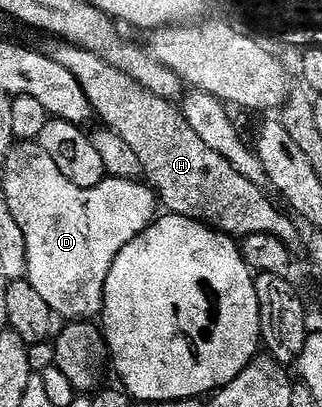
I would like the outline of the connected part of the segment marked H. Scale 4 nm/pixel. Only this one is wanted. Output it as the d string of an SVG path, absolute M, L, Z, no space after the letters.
M48 40L48 43L42 46L42 53L50 60L54 60L54 64L62 64L62 68L66 68L70 76L74 76L74 80L82 84L82 92L86 92L86 100L90 100L93 115L97 119L101 118L104 121L101 123L107 129L113 130L126 144L130 144L132 151L138 156L147 185L155 190L156 197L165 211L178 216L186 216L190 220L204 222L213 230L231 234L237 240L243 240L255 234L269 234L287 244L294 243L295 238L297 241L298 230L296 234L296 226L292 223L293 215L288 212L283 214L264 195L265 187L246 180L246 176L238 172L238 168L234 168L230 160L224 160L218 152L214 152L214 148L208 148L205 141L198 136L198 132L190 128L190 124L184 119L181 107L175 101L162 96L154 96L154 92L142 88L138 80L114 68L114 64L102 60L102 56L81 46L74 46L71 42Z

